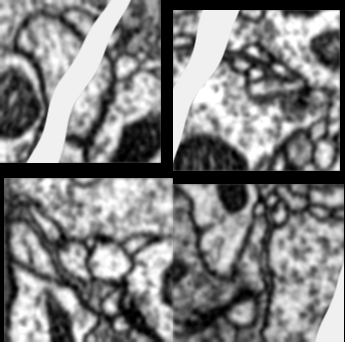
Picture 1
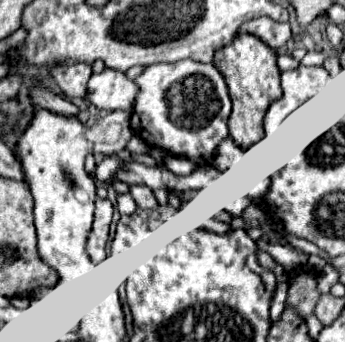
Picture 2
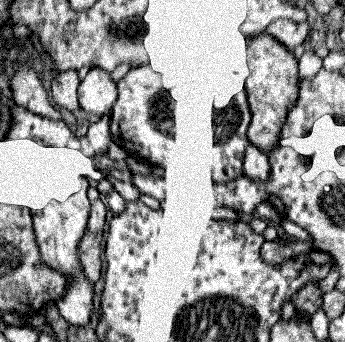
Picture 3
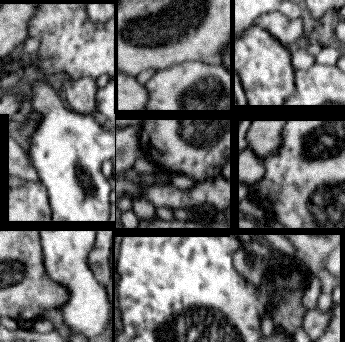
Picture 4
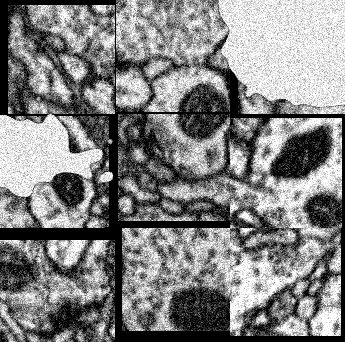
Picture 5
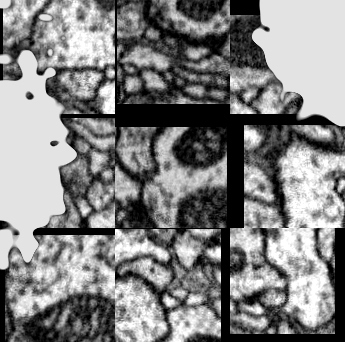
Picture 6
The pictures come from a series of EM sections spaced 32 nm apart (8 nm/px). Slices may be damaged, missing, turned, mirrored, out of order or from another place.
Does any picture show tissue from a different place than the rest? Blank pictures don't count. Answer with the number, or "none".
none

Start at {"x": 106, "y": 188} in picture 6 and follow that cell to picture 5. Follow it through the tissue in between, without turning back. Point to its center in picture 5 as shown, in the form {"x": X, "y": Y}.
{"x": 307, "y": 305}

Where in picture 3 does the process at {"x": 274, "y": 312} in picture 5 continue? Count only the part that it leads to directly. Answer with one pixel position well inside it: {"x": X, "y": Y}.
{"x": 307, "y": 302}

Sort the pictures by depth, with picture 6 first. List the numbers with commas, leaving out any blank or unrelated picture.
6, 2, 4, 3, 1, 5

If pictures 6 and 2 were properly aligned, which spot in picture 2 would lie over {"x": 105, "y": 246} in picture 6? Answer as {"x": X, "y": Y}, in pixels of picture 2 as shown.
{"x": 223, "y": 251}

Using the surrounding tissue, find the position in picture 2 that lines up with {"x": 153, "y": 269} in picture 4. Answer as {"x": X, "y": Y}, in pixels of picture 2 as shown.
{"x": 158, "y": 265}

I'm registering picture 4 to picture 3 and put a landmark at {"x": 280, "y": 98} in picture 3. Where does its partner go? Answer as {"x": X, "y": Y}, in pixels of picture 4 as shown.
{"x": 274, "y": 88}

